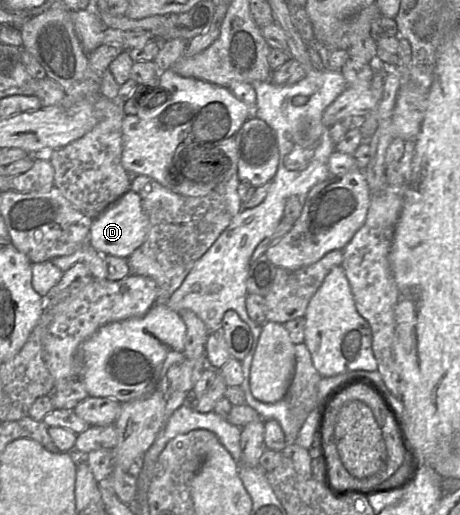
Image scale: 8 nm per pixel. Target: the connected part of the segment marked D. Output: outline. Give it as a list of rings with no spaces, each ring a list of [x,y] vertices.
[[[129,190],[113,202],[97,218],[93,219],[88,245],[101,255],[112,255],[126,259],[145,241],[148,228],[149,221],[142,208],[141,197]]]

